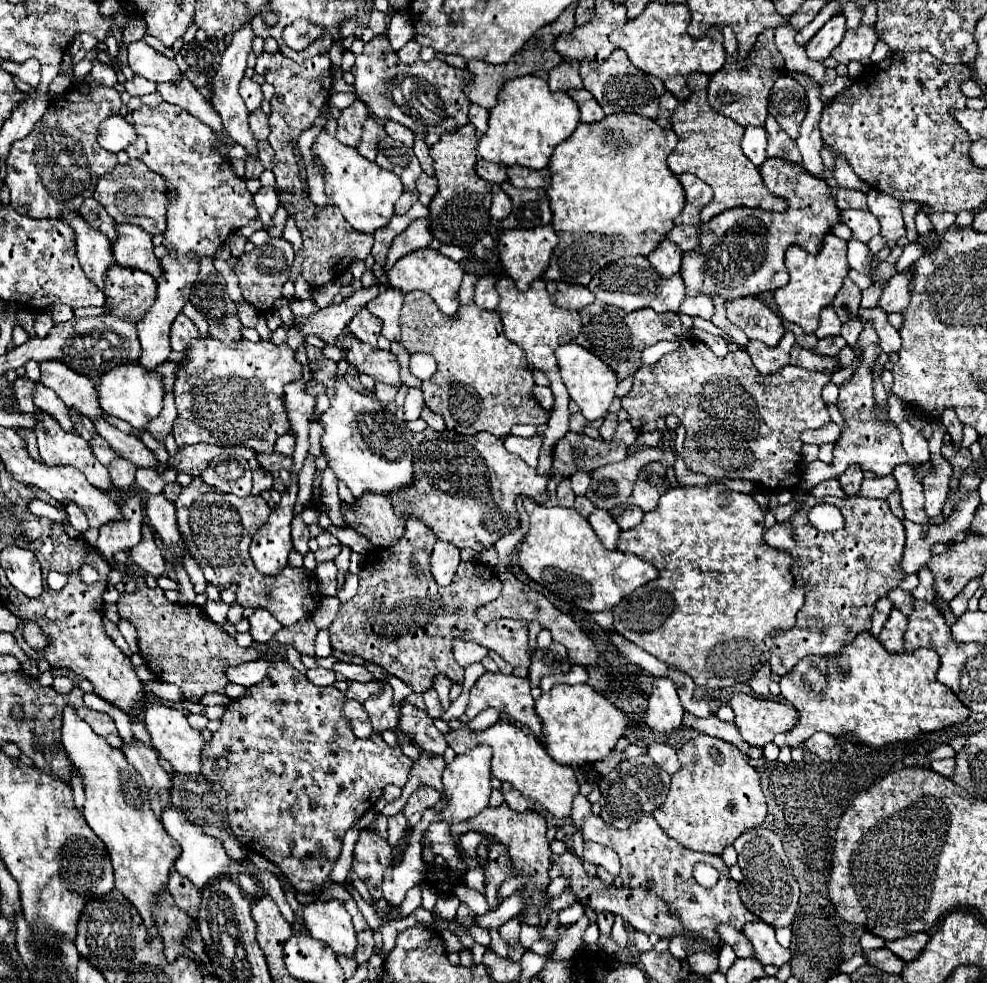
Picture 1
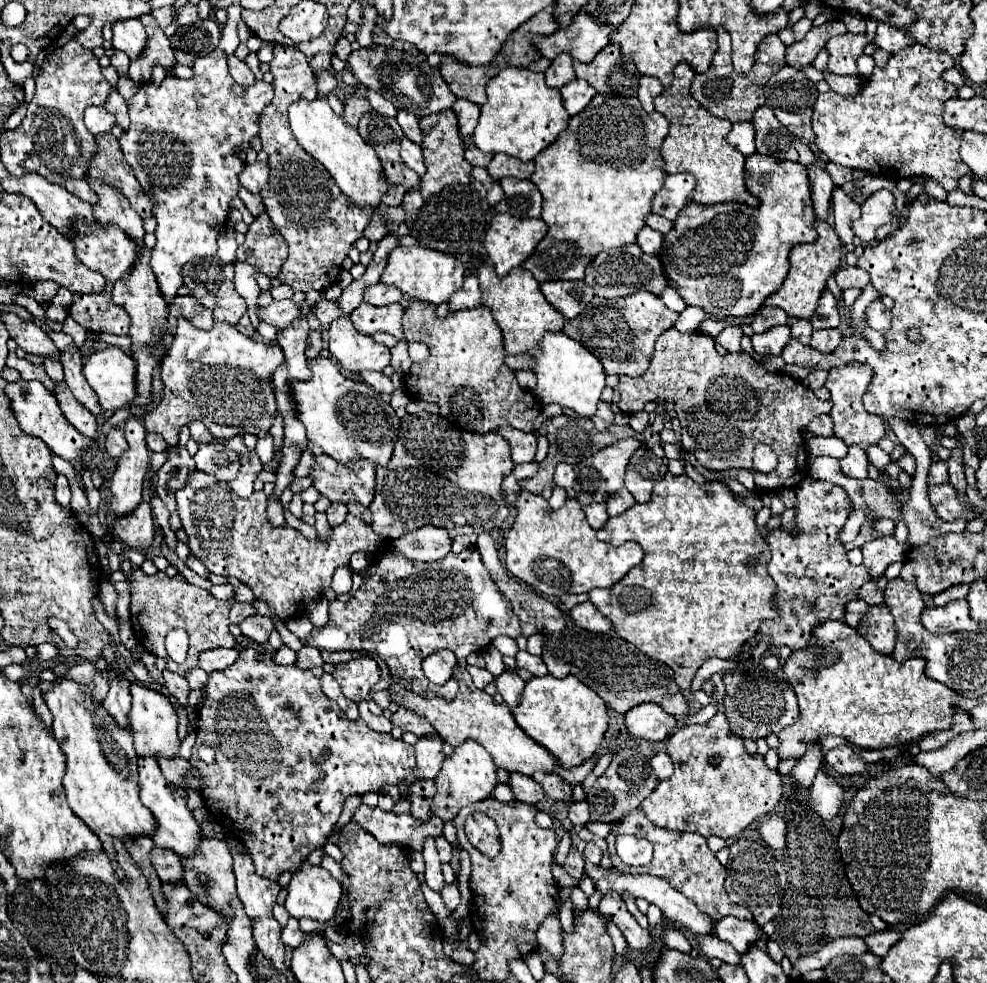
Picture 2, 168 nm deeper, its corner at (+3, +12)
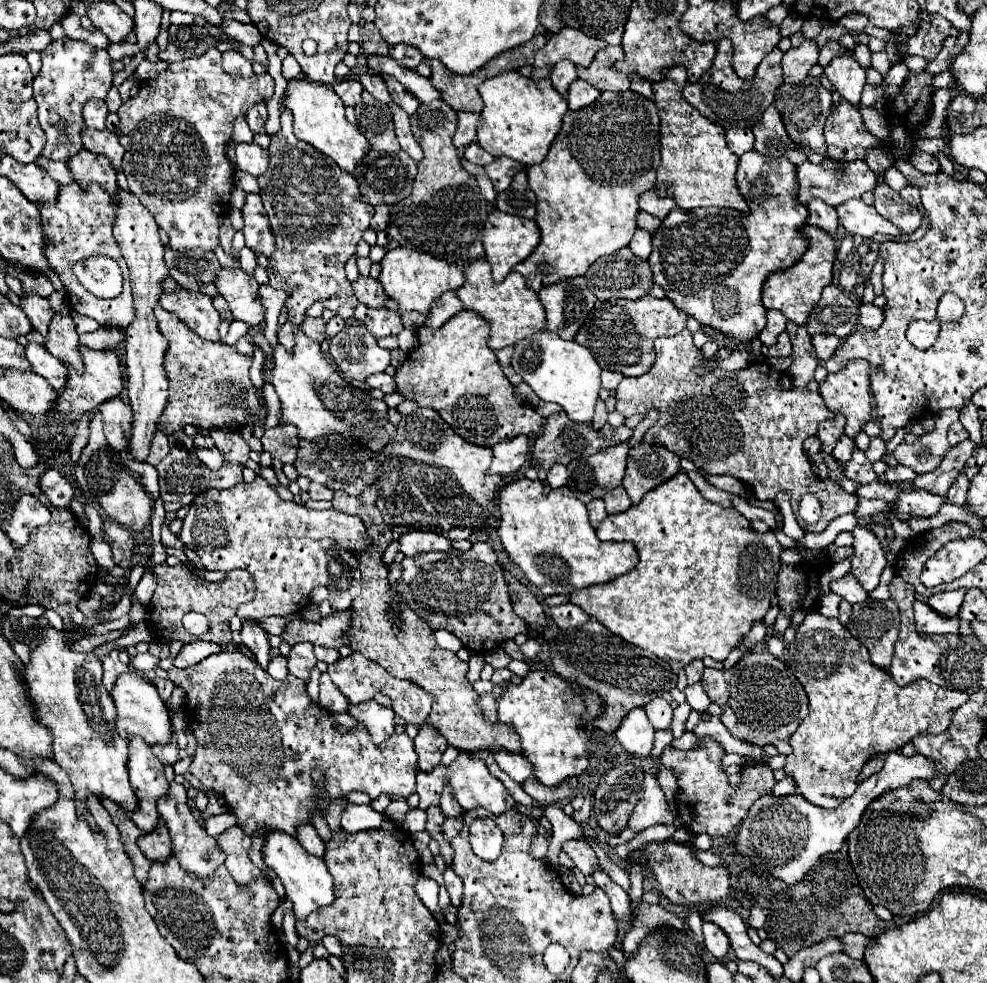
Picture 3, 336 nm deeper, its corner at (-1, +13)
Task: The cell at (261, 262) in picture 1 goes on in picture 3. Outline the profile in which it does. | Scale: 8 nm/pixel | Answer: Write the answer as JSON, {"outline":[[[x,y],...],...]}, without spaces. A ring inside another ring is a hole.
{"outline":[[[248,195],[246,205],[242,209],[244,215],[244,235],[246,247],[250,247],[258,255],[272,257],[276,249],[276,239],[268,225],[268,215],[264,213],[264,205],[260,195]]]}

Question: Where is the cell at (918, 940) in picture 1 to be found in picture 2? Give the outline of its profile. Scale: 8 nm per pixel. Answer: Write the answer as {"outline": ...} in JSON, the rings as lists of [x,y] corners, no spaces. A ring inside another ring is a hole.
{"outline":[[[882,930],[882,932],[872,932],[868,936],[864,936],[862,940],[866,942],[868,950],[874,954],[874,956],[884,956],[890,946],[896,944],[896,938],[900,938],[900,932],[894,932],[894,930]]]}

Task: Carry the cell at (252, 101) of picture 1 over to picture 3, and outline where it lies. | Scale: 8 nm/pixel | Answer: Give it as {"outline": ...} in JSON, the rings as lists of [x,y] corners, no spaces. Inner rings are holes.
{"outline":[[[226,51],[222,55],[222,67],[228,73],[234,73],[234,75],[242,75],[242,77],[252,77],[254,75],[252,63],[248,59],[244,59],[238,51]]]}

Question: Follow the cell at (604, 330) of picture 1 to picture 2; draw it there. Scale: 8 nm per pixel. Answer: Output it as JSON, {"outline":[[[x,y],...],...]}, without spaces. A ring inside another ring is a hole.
{"outline":[[[648,292],[616,300],[602,300],[596,296],[582,314],[564,324],[562,332],[578,340],[584,348],[592,350],[592,354],[602,362],[606,374],[626,374],[634,378],[642,376],[648,370],[656,338],[670,326],[674,326],[676,318],[678,312],[672,312],[658,296]]]}

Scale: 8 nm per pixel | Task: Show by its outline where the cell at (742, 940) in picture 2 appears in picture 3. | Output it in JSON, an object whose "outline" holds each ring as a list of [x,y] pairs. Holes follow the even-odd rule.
{"outline":[[[704,921],[704,945],[714,957],[724,957],[732,947],[728,945],[728,937],[724,937],[724,931],[718,925],[712,925],[712,921]]]}

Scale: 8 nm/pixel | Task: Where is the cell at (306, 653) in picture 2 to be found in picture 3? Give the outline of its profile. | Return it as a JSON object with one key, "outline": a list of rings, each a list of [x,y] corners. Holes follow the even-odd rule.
{"outline":[[[298,643],[292,647],[292,653],[288,657],[288,671],[298,677],[308,681],[310,677],[310,669],[316,665],[316,657],[314,657],[314,647],[310,643]]]}

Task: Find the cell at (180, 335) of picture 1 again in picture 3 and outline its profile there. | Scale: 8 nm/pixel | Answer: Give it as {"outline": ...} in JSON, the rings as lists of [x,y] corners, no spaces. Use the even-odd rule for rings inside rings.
{"outline":[[[178,289],[172,293],[164,293],[160,297],[160,305],[166,311],[178,315],[202,339],[220,341],[220,335],[218,335],[220,315],[214,309],[212,299],[208,295],[202,295],[198,291]]]}

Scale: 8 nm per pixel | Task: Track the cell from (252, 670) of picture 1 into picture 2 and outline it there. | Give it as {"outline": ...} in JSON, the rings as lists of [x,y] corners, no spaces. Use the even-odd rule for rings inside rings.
{"outline":[[[212,648],[212,650],[204,650],[198,658],[198,666],[202,670],[206,670],[208,674],[214,670],[224,670],[230,664],[234,664],[234,660],[238,658],[238,650],[226,650],[226,648]]]}

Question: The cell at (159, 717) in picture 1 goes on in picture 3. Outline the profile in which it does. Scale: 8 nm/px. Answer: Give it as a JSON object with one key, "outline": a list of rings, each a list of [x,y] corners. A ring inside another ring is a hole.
{"outline":[[[126,673],[116,679],[116,685],[112,689],[112,699],[118,709],[118,733],[120,737],[142,737],[150,745],[166,745],[172,737],[172,723],[170,723],[170,711],[166,709],[164,701],[158,695],[158,689],[154,683],[144,679],[140,673]]]}

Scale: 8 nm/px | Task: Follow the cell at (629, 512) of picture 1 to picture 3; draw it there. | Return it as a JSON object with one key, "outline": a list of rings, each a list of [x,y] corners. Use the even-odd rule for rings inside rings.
{"outline":[[[616,487],[610,493],[606,493],[604,495],[604,503],[606,503],[606,511],[608,513],[622,513],[632,505],[630,497],[626,495],[626,491],[622,487]]]}

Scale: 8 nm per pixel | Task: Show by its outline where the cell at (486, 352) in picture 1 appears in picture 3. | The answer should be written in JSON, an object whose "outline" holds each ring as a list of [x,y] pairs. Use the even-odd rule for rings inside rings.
{"outline":[[[466,309],[448,319],[440,329],[422,325],[416,329],[418,349],[408,353],[408,359],[398,367],[394,381],[396,391],[420,407],[436,409],[442,419],[466,441],[494,447],[500,441],[516,435],[538,435],[544,427],[544,417],[514,395],[514,385],[502,373],[496,353],[488,349],[488,321],[476,311]]]}

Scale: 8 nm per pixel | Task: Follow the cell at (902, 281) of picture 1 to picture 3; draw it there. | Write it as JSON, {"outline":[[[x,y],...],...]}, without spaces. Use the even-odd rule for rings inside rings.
{"outline":[[[860,305],[860,323],[866,329],[878,329],[884,319],[884,311],[876,305]]]}

